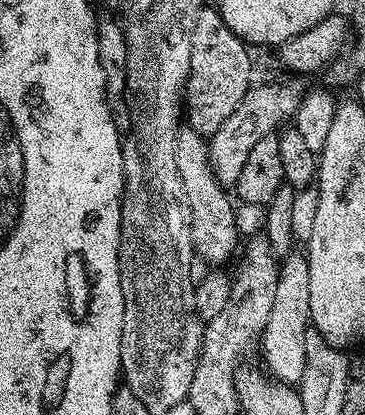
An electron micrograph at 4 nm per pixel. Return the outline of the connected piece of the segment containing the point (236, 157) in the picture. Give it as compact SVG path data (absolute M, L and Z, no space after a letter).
M251 84L249 91L240 99L240 104L236 106L236 111L220 123L220 127L208 139L210 146L210 166L216 175L216 179L223 187L233 187L240 179L240 170L244 167L245 160L248 159L252 147L260 143L260 139L271 136L275 132L274 128L282 120L293 118L298 112L298 102L300 92L294 85L258 85Z

